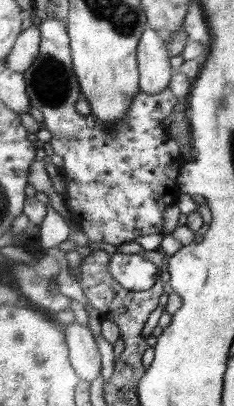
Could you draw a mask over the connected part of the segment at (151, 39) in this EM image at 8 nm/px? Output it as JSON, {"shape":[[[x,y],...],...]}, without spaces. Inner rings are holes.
{"shape":[[[147,27],[140,37],[136,59],[140,92],[149,95],[165,92],[173,73],[170,53],[164,46],[163,39],[150,27]]]}

